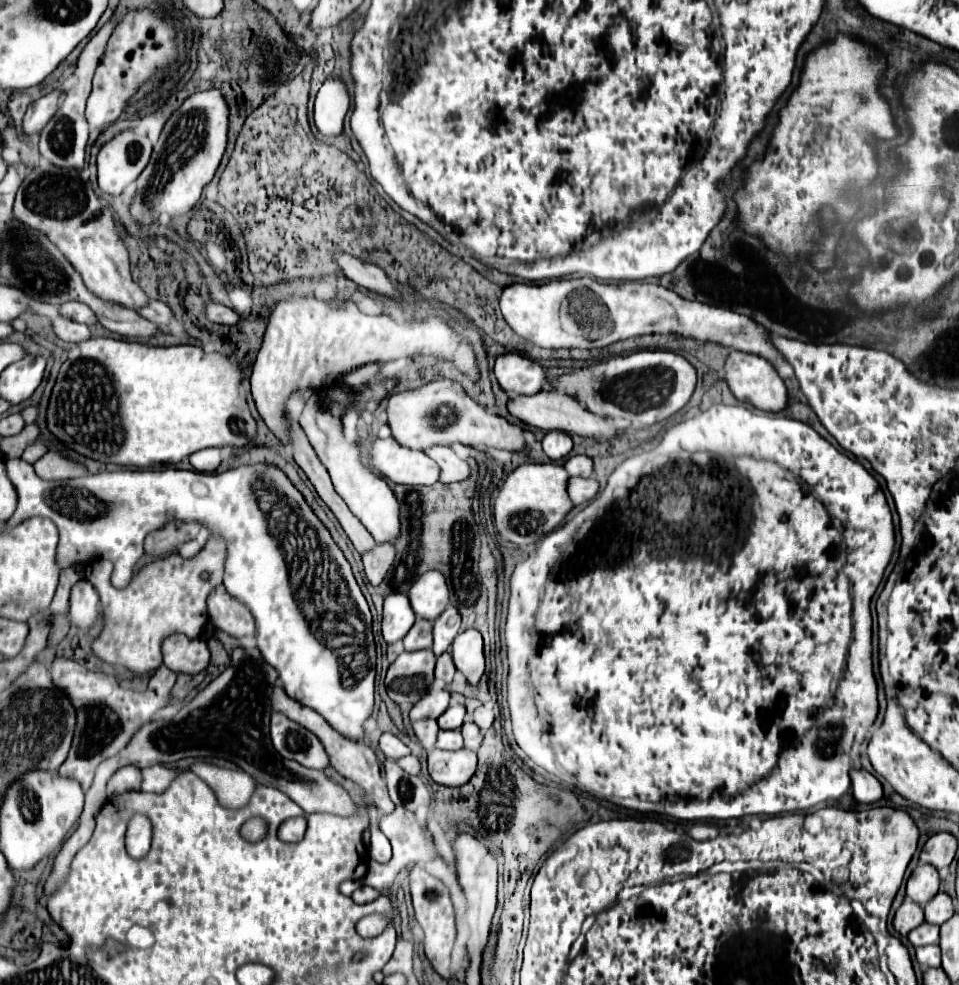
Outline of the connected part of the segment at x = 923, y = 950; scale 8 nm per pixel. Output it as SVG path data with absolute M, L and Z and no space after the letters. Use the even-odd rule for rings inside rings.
M918 947L916 949L916 959L922 967L940 967L940 947Z

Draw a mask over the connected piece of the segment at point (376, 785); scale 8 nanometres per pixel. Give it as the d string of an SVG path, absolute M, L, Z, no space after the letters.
M276 687L276 689L274 689L274 693L272 693L272 707L274 707L276 711L282 711L288 719L292 719L292 721L300 723L302 727L306 727L308 731L312 731L312 733L320 739L320 743L324 743L324 749L326 749L328 759L330 759L330 765L332 765L340 775L344 775L346 779L358 783L358 785L364 789L364 793L370 797L370 801L372 801L384 815L388 815L388 813L394 811L394 803L392 803L390 797L388 797L386 783L384 783L384 779L380 777L380 763L378 763L378 759L376 759L376 753L374 753L366 743L362 743L362 741L350 741L350 739L342 737L338 731L334 731L334 729L326 723L326 719L324 719L322 715L318 715L318 713L316 713L314 709L310 709L310 707L304 707L304 705L298 703L298 701L290 699L282 687Z

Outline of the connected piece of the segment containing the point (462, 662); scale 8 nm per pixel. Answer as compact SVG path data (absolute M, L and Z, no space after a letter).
M478 629L462 631L452 643L452 657L456 669L468 679L470 685L476 685L484 675L484 643Z

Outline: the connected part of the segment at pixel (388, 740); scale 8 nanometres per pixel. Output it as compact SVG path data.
M391 732L381 735L379 746L383 753L390 759L397 760L411 754L410 749Z

